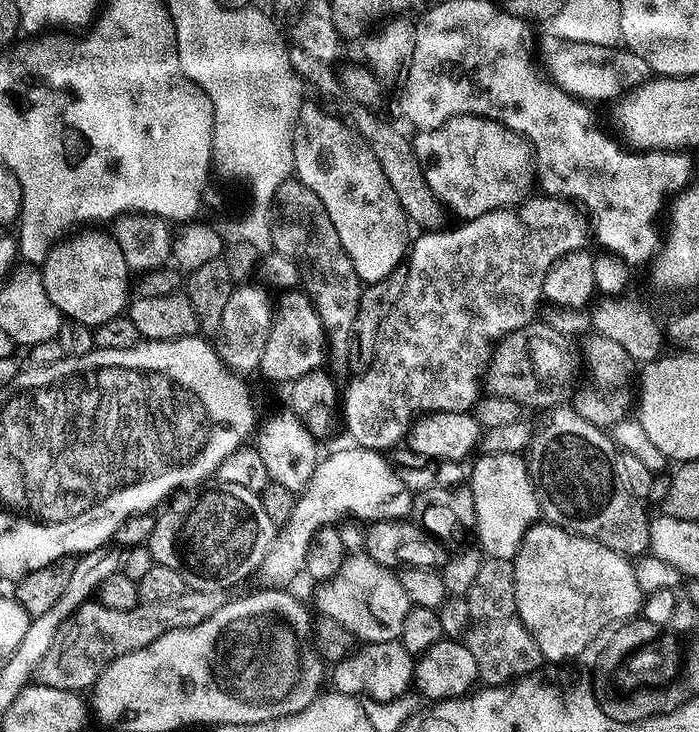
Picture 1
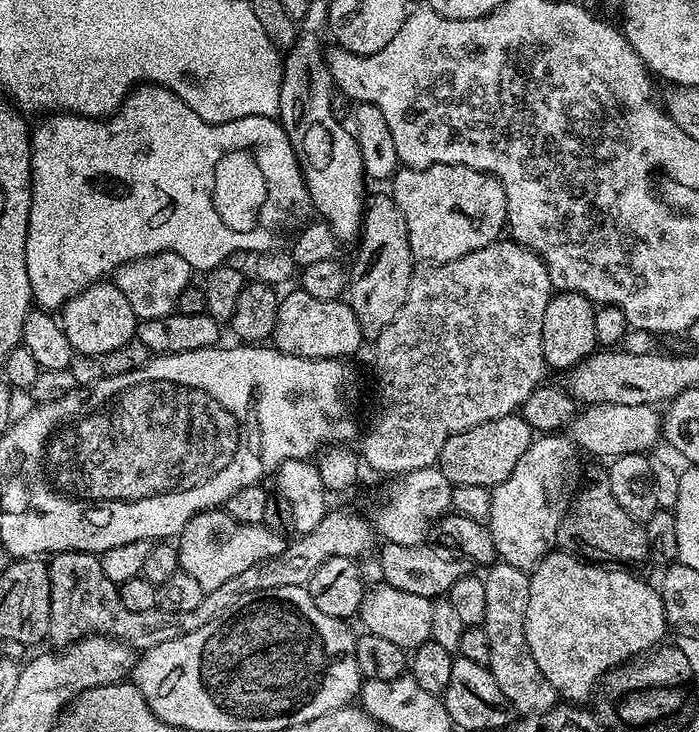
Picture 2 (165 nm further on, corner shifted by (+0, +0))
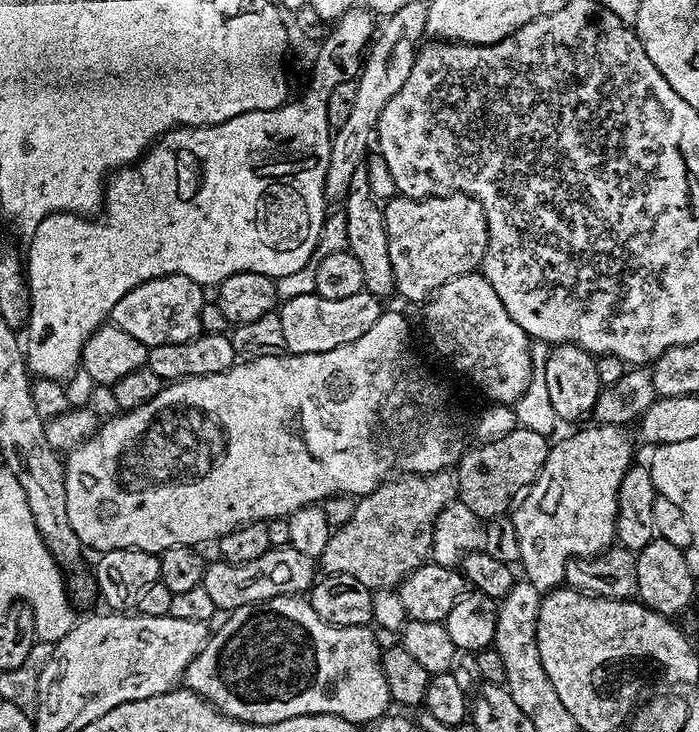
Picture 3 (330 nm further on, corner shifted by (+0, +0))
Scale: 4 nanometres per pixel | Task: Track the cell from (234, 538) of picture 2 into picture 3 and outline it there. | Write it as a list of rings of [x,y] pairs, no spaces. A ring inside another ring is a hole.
[[[273,546],[262,554],[262,558],[254,558],[254,562],[231,564],[219,558],[213,559],[204,570],[202,587],[214,606],[221,613],[231,614],[236,608],[250,606],[258,602],[266,602],[275,596],[298,596],[311,589],[318,576],[318,564],[315,559],[306,554],[298,554],[290,546]]]

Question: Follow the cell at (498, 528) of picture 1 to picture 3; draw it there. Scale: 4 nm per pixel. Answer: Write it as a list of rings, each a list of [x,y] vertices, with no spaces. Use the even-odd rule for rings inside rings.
[[[589,424],[589,428],[580,428],[573,436],[564,436],[557,444],[555,441],[549,447],[548,457],[538,478],[523,493],[522,499],[511,513],[514,530],[518,530],[518,564],[519,567],[524,567],[523,579],[530,581],[541,594],[565,583],[566,573],[572,562],[568,560],[575,556],[599,556],[607,548],[613,547],[616,539],[618,486],[622,486],[622,474],[626,474],[626,470],[634,463],[632,440],[619,424]]]

